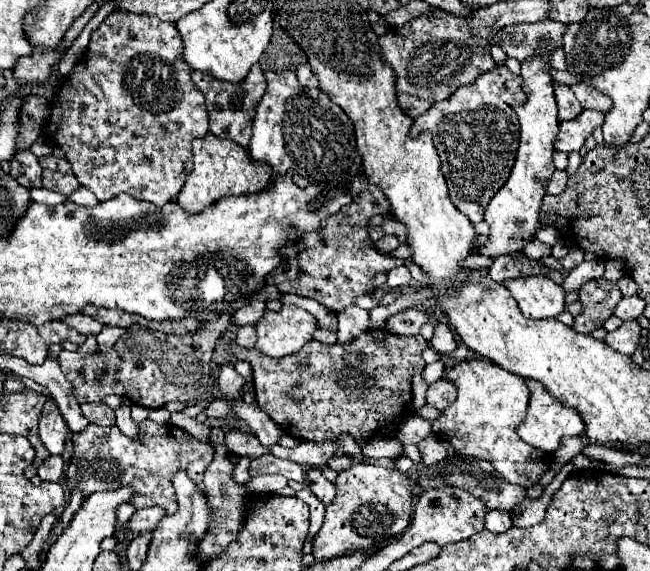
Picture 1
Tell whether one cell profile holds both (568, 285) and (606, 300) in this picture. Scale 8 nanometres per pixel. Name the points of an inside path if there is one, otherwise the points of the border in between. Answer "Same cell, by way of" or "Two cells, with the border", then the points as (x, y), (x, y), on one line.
Two cells, with the border (578, 291), (580, 290), (580, 287), (582, 287), (582, 285), (586, 283), (586, 281), (592, 281), (592, 279), (600, 279), (600, 277), (604, 276)

